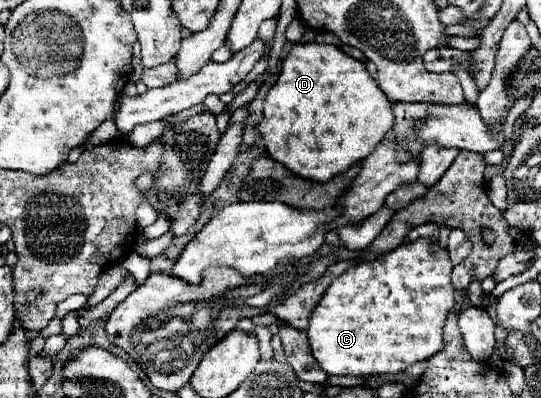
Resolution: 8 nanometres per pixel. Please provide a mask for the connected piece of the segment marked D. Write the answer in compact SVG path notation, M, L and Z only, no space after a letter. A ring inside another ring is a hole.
M295 43L287 53L277 83L269 89L263 103L263 121L259 123L267 153L283 163L291 173L313 181L327 181L343 173L353 163L365 159L393 127L389 99L367 73L365 65L349 57L341 47L325 43Z

